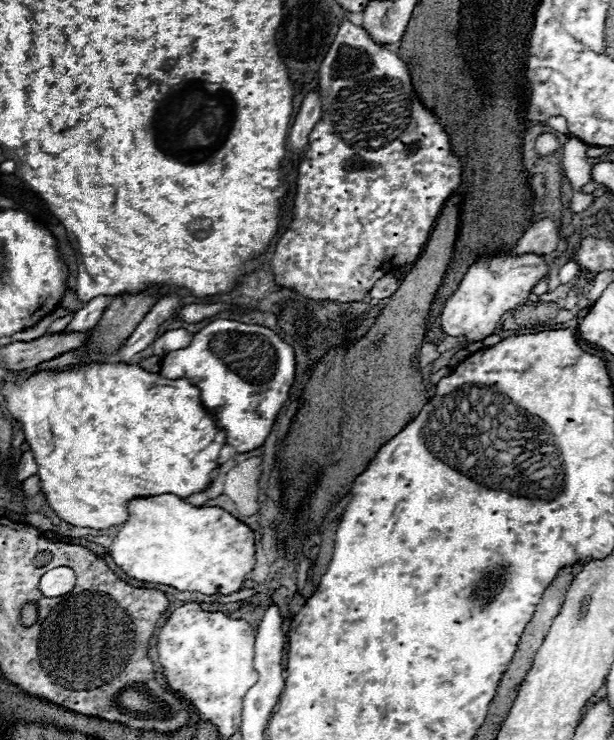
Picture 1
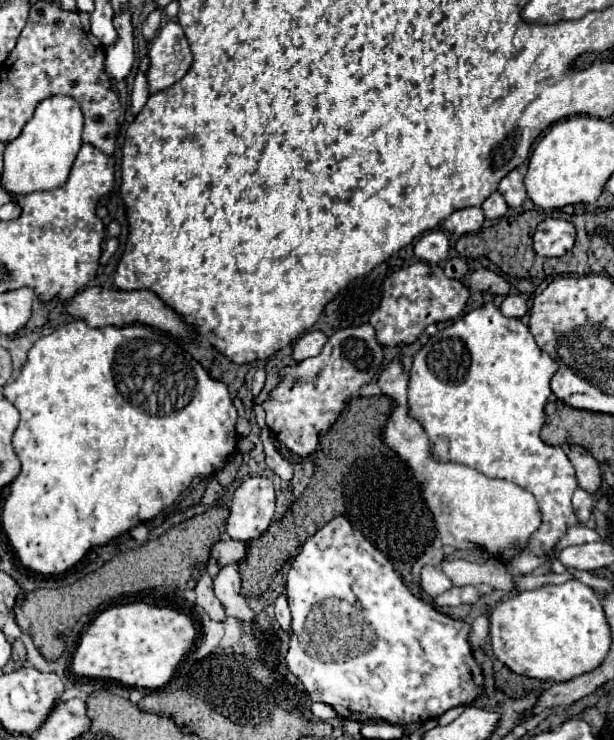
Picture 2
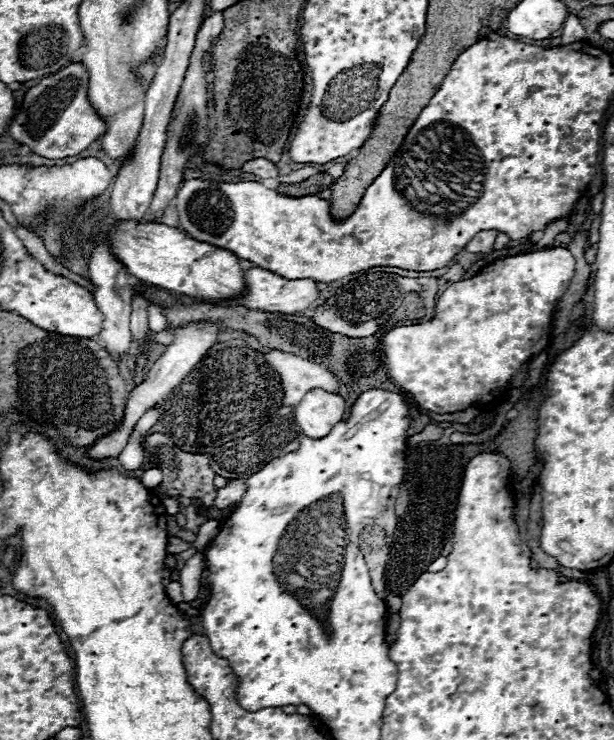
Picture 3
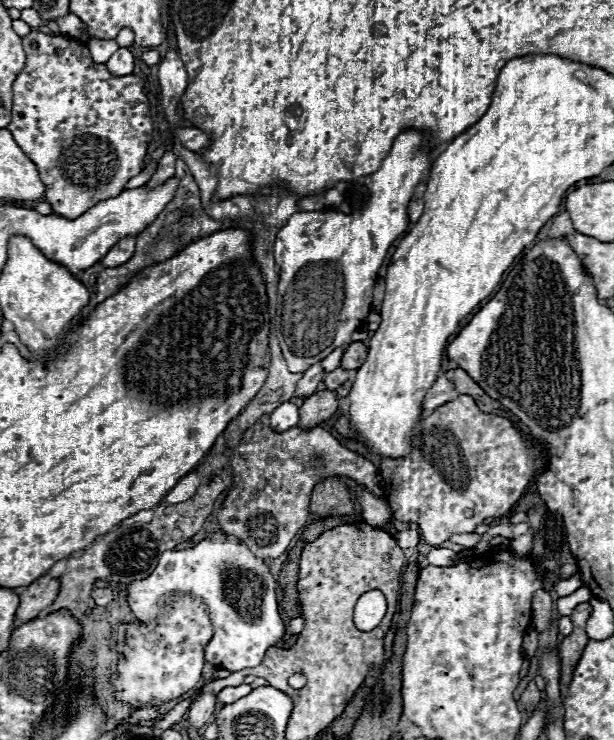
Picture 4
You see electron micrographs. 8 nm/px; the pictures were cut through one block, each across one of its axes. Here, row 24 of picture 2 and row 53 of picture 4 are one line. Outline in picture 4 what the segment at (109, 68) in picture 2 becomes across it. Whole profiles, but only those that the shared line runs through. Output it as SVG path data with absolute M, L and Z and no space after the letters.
M120 48L108 62L106 62L108 70L114 74L114 76L128 76L132 74L132 68L134 68L134 56L128 48Z

